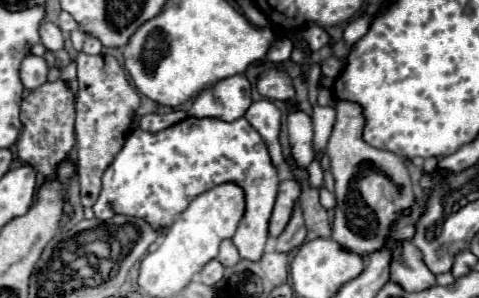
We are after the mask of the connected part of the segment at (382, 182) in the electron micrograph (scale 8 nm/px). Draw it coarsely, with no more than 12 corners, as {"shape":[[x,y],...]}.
{"shape":[[339,101],[327,145],[331,237],[383,247],[415,189],[399,155],[363,139],[359,103]]}

